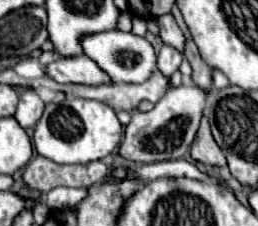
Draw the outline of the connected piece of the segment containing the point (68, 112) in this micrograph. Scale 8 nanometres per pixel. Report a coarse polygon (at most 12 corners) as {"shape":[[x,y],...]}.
{"shape":[[47,104],[35,150],[59,164],[111,154],[123,136],[113,108]]}

